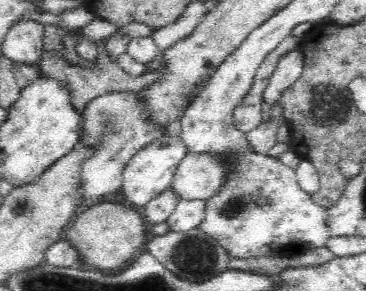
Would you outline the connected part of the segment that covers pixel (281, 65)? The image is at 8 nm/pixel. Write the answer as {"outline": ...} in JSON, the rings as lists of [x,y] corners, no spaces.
{"outline":[[[300,47],[285,53],[277,62],[268,85],[263,91],[263,101],[269,105],[267,114],[279,103],[285,89],[288,89],[302,75],[304,69],[304,54]]]}

